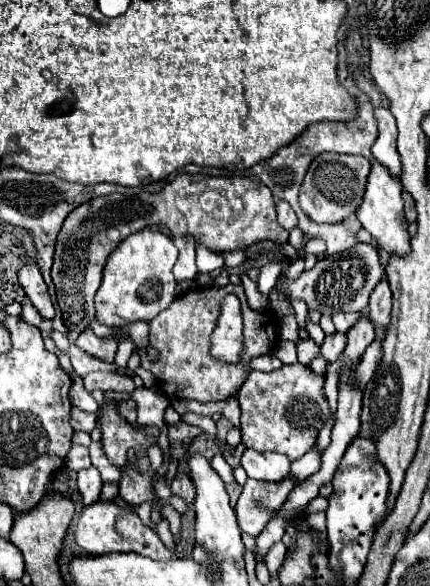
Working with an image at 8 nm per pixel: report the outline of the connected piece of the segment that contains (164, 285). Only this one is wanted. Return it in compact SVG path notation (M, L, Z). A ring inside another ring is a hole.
M146 228L146 230L136 232L136 234L128 236L126 240L122 240L112 250L108 264L104 268L102 286L98 288L96 300L94 300L96 302L96 318L106 326L124 326L124 324L132 324L138 320L144 320L144 322L154 320L176 298L176 278L172 274L172 266L176 264L176 258L178 258L178 248L174 246L172 238L162 232L152 232Z

